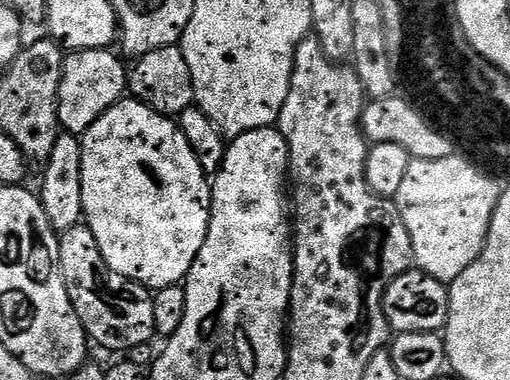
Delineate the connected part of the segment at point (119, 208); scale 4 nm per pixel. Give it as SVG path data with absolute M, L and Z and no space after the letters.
M125 96L90 124L80 143L83 221L94 232L106 264L153 292L183 283L208 235L212 187L179 125L169 115L154 112L138 99Z

